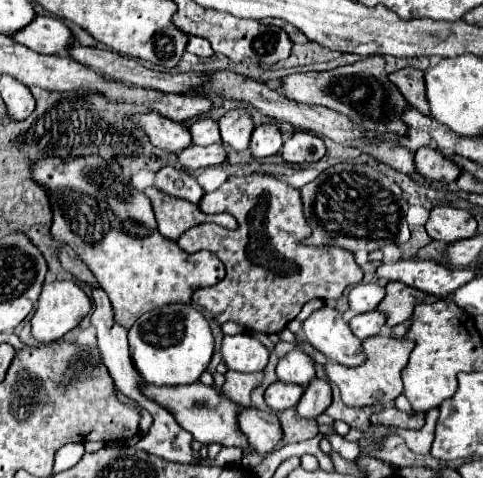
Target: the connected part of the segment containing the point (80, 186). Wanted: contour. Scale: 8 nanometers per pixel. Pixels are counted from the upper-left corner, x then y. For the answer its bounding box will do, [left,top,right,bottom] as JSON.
[32,157,224,329]

